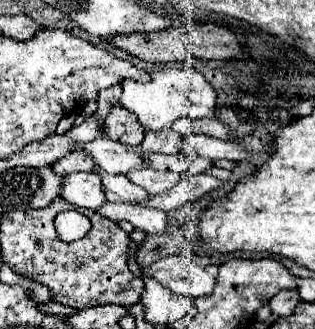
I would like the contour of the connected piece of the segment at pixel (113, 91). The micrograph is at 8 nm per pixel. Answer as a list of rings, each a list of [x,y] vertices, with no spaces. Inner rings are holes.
[[[117,85],[107,87],[105,91],[101,91],[97,113],[99,115],[105,115],[105,111],[109,111],[109,107],[113,107],[113,105],[119,103],[119,97],[121,97],[121,87],[117,87]]]

